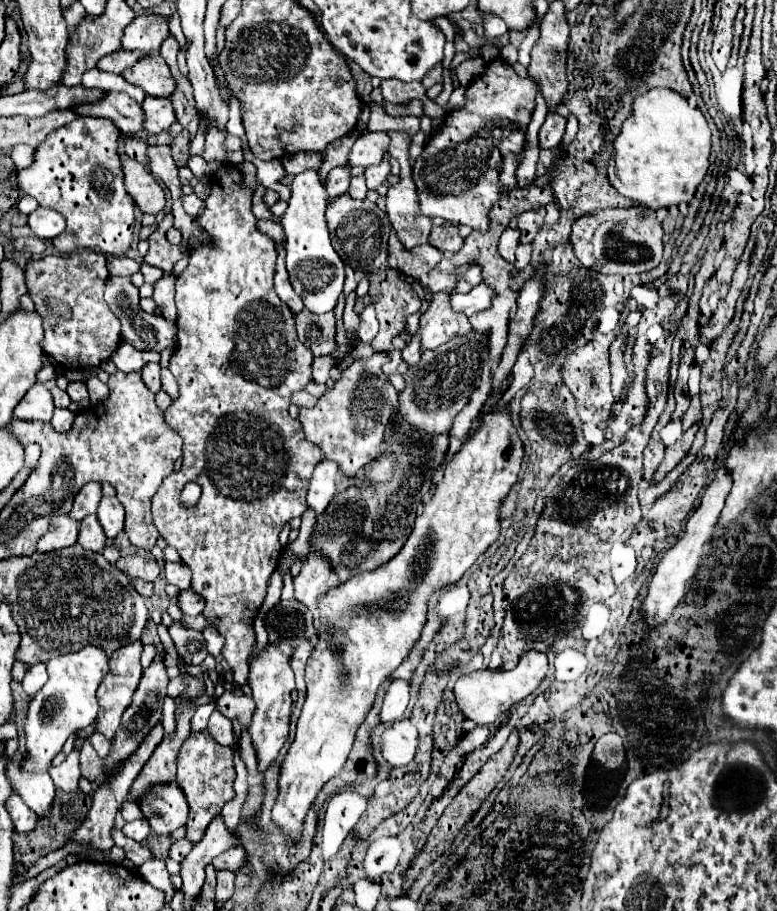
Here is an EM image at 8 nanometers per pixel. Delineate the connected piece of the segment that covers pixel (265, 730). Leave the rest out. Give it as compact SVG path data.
M266 645L262 655L252 663L248 679L250 679L248 685L252 689L252 697L256 701L254 725L248 731L250 731L252 745L258 755L258 769L260 769L260 773L266 773L270 769L270 765L276 761L284 741L288 739L290 711L292 711L290 693L294 689L294 673L292 673L290 663L284 657L284 653L274 645Z

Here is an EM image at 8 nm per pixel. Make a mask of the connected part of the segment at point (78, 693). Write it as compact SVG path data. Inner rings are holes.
M84 647L78 653L50 659L46 667L50 679L30 701L26 715L26 755L22 759L24 771L48 773L52 759L62 751L66 739L78 727L88 727L90 723L94 723L100 709L96 689L106 675L108 655L104 651L98 651L98 647Z

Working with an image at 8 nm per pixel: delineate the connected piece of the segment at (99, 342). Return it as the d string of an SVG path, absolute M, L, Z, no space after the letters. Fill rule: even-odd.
M82 251L82 253L72 253L68 257L46 255L42 259L30 259L24 267L24 275L28 285L28 295L34 301L38 315L42 317L44 339L40 345L46 355L50 355L56 363L60 363L64 369L70 371L94 369L100 367L100 363L104 363L106 359L110 359L110 355L116 351L120 343L120 323L118 317L110 311L108 303L102 299L104 283L108 279L106 257L102 253Z

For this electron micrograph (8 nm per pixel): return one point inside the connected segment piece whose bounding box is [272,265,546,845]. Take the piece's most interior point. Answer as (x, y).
(367, 630)

